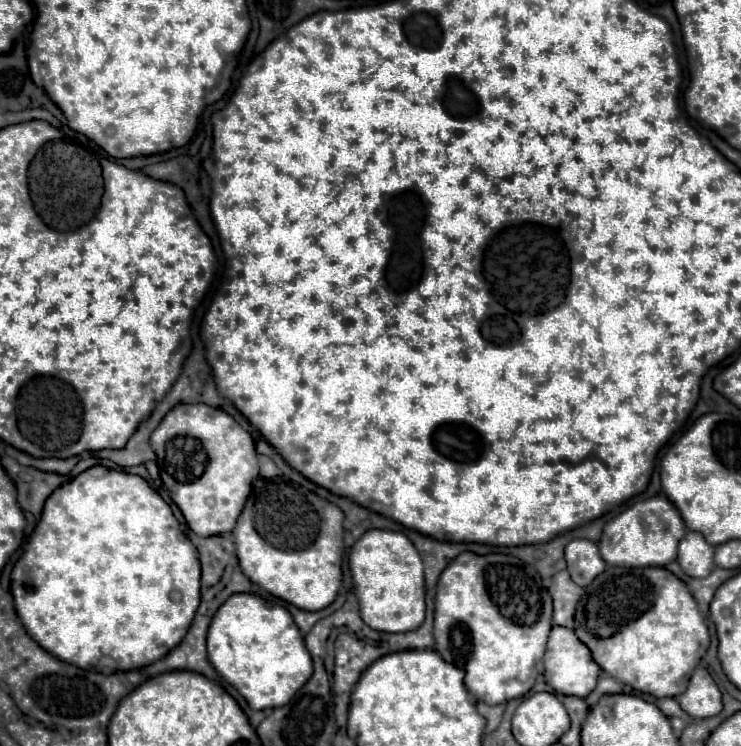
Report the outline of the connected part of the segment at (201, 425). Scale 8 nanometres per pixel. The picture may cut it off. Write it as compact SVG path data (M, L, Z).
M178 404L152 432L150 444L158 456L160 478L164 480L170 498L182 510L190 530L198 536L230 532L244 508L248 494L251 494L252 480L258 476L258 452L254 448L252 436L220 408L212 408L206 404Z

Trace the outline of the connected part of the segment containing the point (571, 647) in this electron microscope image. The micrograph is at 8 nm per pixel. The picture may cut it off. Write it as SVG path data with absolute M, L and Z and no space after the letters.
M554 626L550 632L546 656L544 656L544 678L554 688L554 692L586 698L596 686L598 672L600 672L600 666L592 660L590 650L576 638L574 630Z

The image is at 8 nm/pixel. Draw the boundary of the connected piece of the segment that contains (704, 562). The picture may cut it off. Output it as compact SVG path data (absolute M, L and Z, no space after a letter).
M688 532L680 542L678 564L688 576L704 578L714 570L714 546L708 546L700 532Z

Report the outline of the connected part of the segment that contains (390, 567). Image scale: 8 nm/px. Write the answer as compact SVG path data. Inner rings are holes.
M368 530L352 546L348 564L360 602L360 616L370 628L382 632L408 632L424 622L426 604L422 560L408 536L392 530Z

